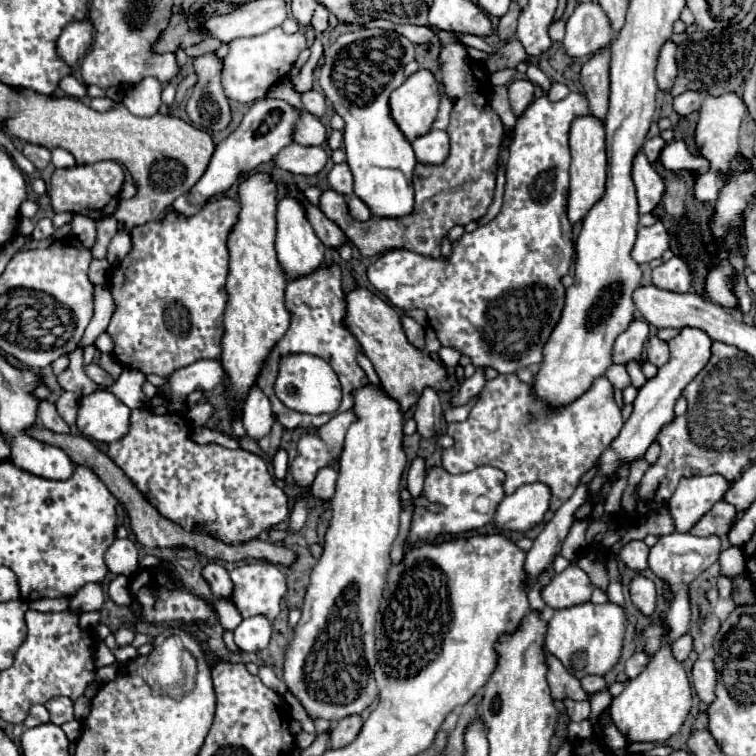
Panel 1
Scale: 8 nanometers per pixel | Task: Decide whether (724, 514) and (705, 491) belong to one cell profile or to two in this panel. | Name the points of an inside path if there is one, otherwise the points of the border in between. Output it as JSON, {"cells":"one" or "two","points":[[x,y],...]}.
{"cells":"two","points":[[690,532],[692,527],[720,499],[724,498]]}

